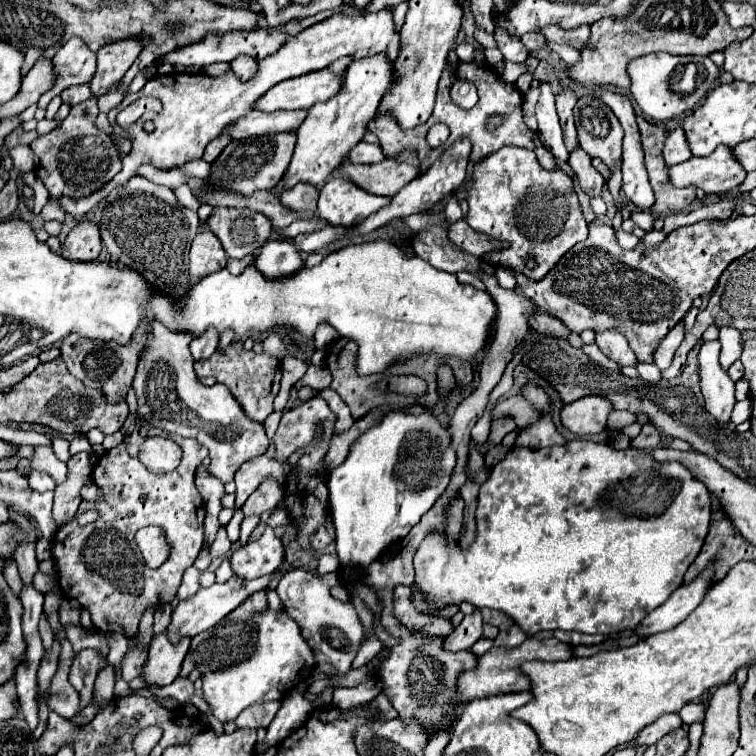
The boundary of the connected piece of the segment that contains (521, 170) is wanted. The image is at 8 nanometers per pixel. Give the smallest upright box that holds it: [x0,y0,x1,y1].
[467,147,587,279]

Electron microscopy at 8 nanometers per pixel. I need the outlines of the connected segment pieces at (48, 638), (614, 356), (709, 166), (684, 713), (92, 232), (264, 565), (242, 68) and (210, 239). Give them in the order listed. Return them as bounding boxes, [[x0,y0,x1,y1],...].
[[39,613,54,653],[595,329,637,365],[669,147,745,195],[679,703,705,725],[61,221,103,261],[231,529,285,579],[229,55,257,81],[189,227,227,281]]

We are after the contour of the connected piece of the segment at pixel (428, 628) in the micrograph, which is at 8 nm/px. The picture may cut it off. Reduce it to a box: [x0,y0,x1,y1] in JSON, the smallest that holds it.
[393,587,453,635]

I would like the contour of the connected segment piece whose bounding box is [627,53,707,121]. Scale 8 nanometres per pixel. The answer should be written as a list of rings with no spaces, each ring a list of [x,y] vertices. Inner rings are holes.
[[[649,53],[649,55],[643,55],[643,57],[629,61],[629,67],[627,67],[627,75],[631,79],[629,91],[645,117],[655,119],[655,121],[667,121],[671,117],[689,113],[693,107],[697,107],[703,101],[703,97],[707,95],[707,87],[695,89],[693,93],[673,93],[671,91],[669,75],[681,63],[685,63],[685,57],[677,57],[671,53]],[[699,91],[703,91],[703,93],[699,93]]]

